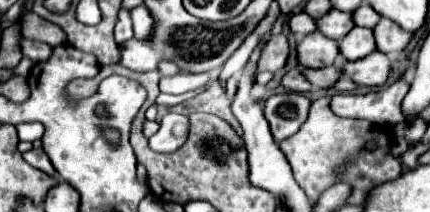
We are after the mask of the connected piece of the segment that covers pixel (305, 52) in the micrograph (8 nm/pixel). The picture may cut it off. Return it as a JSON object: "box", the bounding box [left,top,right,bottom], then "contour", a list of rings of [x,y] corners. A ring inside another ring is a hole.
{"box":[297,32,339,68],"contour":[[[311,32],[297,42],[297,60],[305,68],[331,66],[337,54],[339,54],[337,42],[323,36],[321,32]]]}

